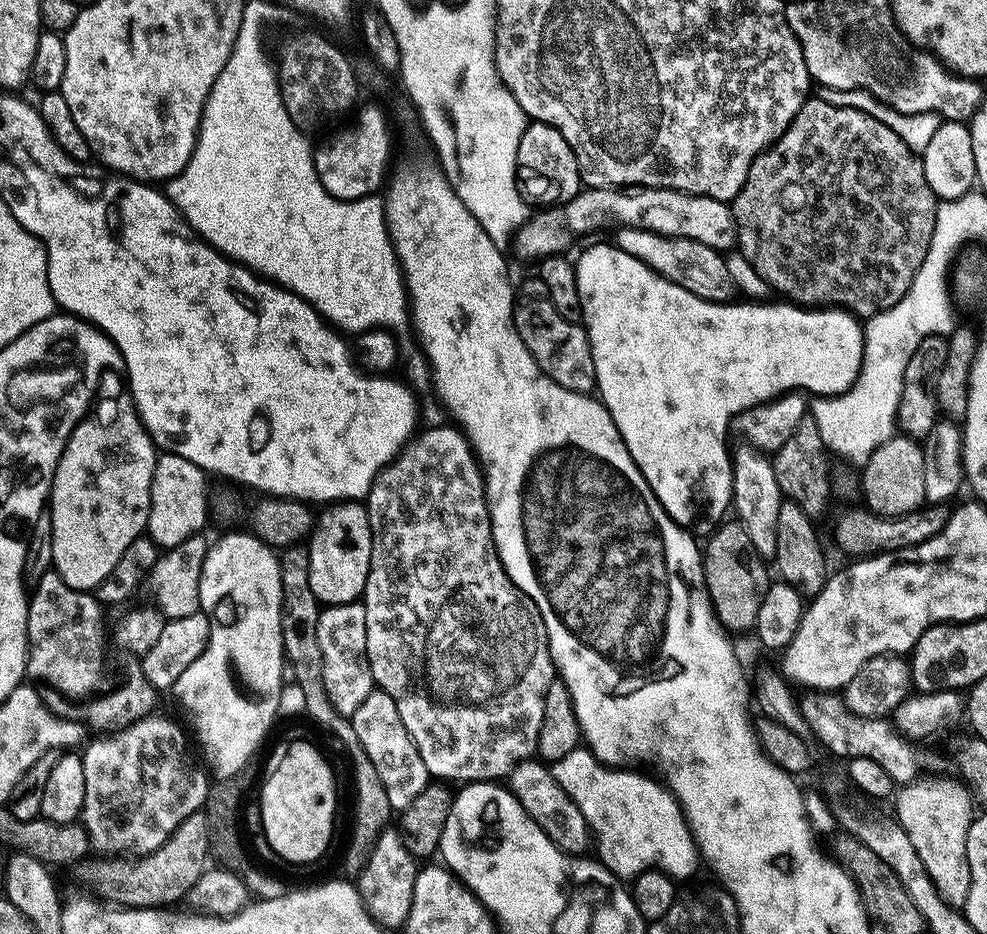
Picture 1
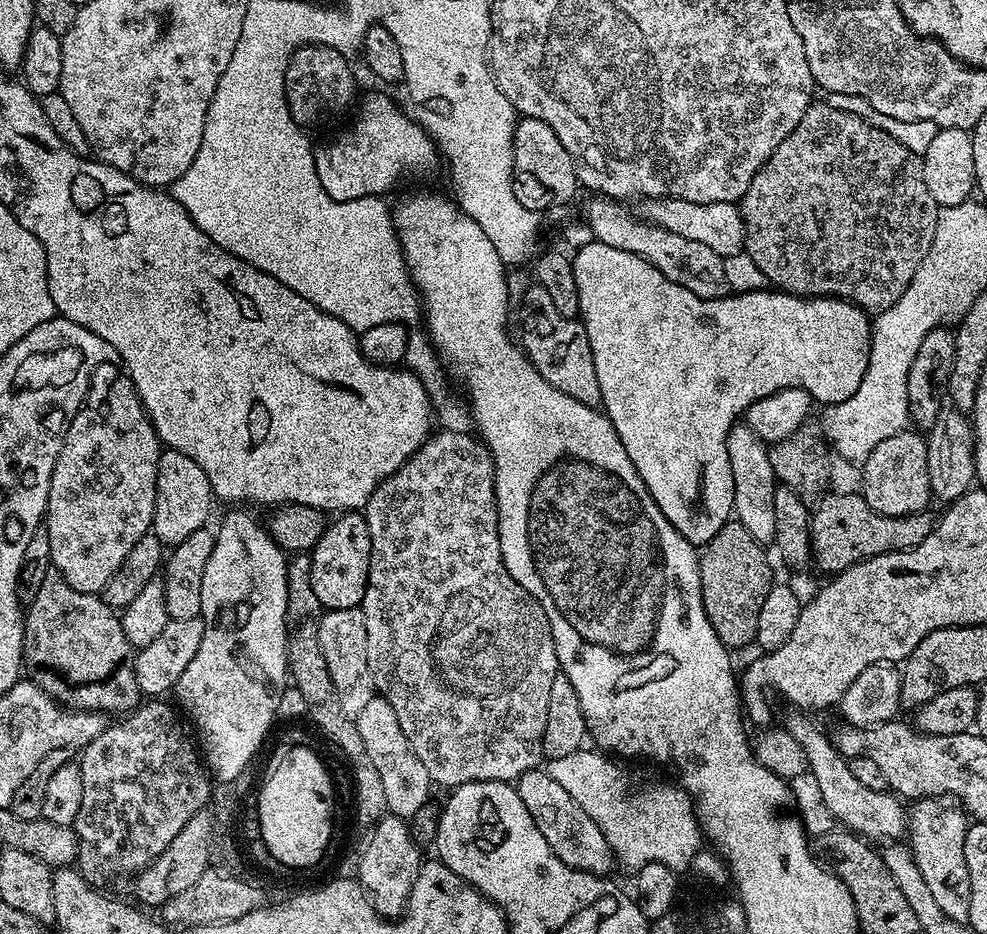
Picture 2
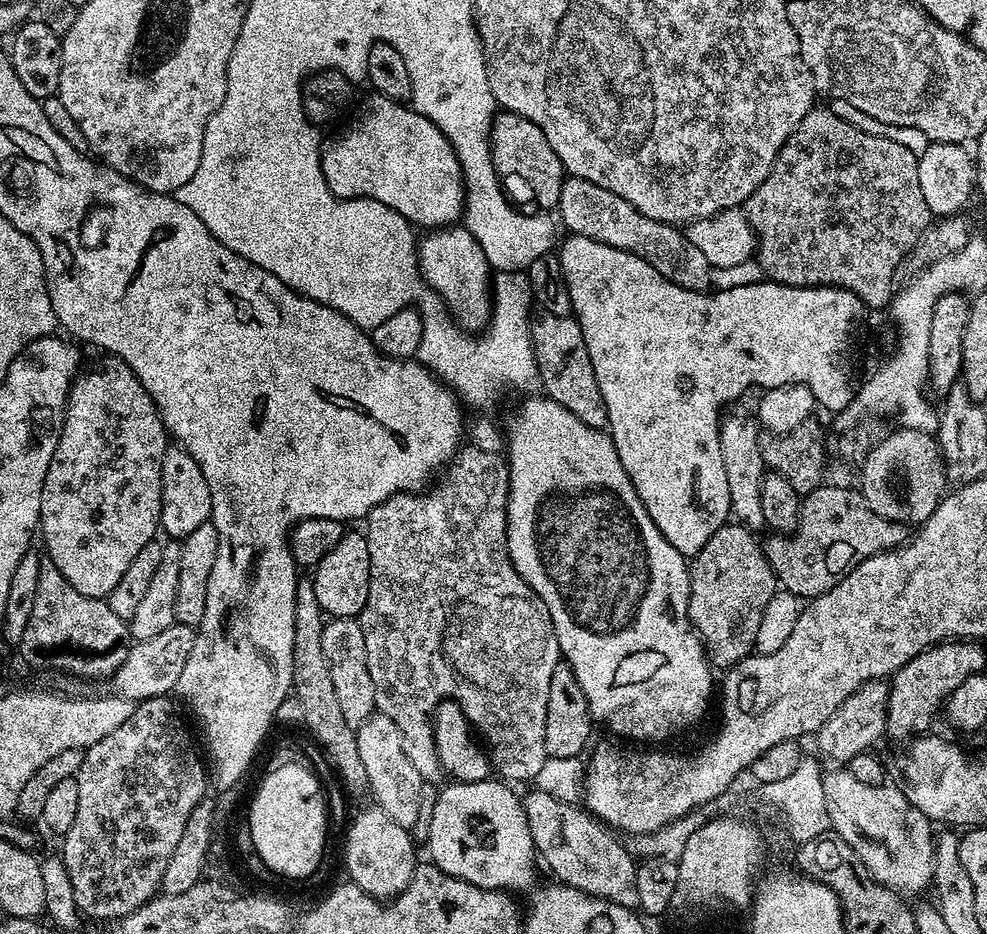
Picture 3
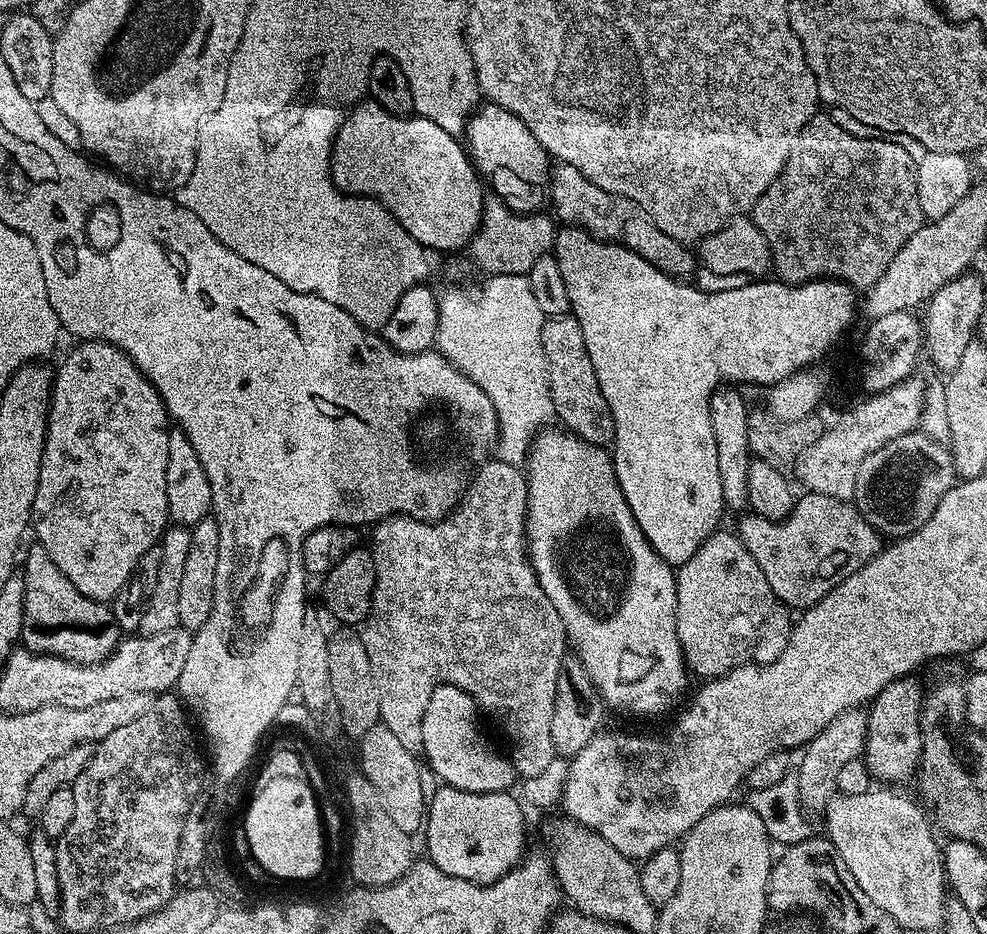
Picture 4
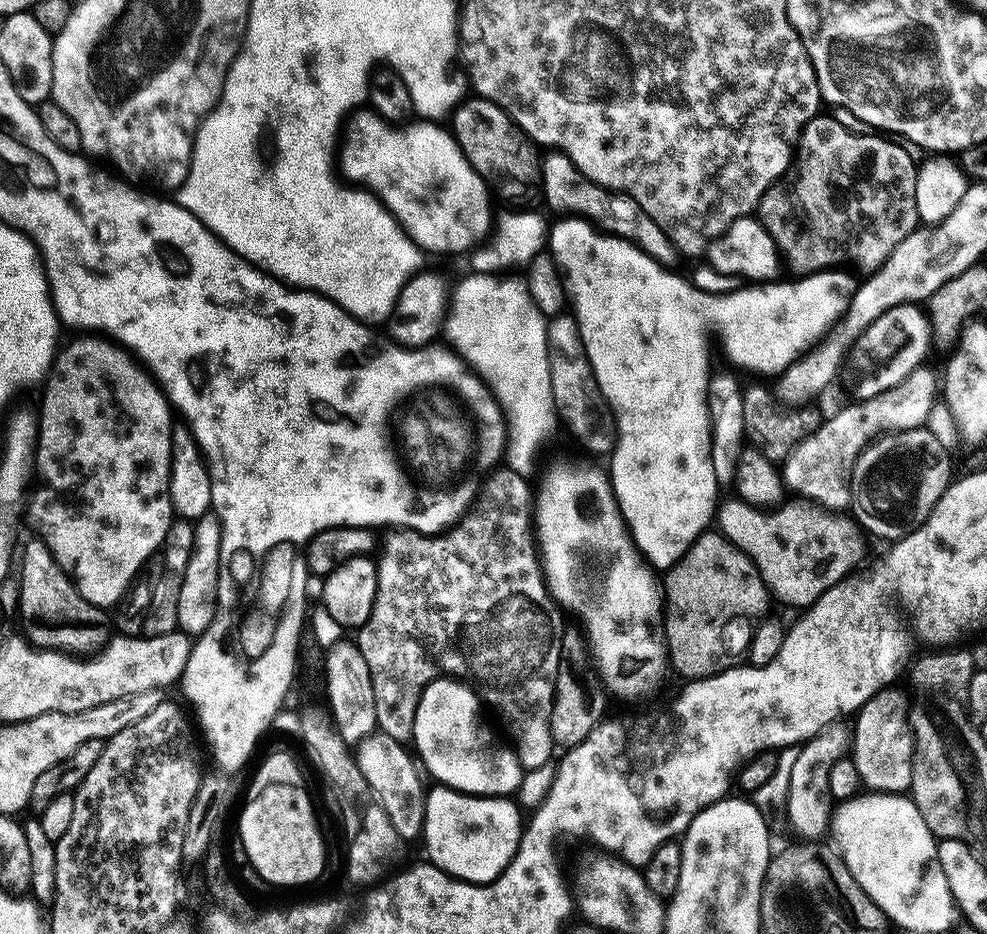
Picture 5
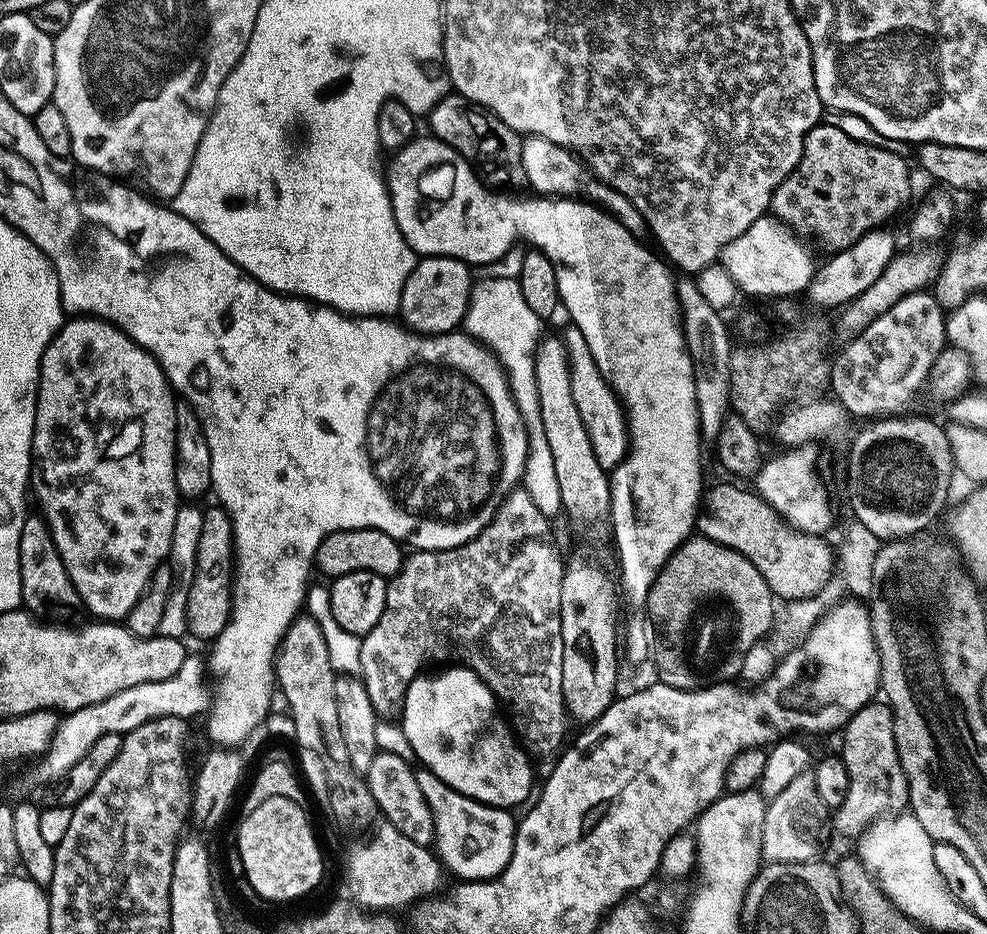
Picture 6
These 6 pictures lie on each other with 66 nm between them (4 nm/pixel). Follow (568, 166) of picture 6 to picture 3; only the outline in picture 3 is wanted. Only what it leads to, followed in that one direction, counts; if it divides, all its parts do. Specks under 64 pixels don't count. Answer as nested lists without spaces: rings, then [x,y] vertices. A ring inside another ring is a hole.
[[[568,176],[565,179],[559,212],[559,223],[563,227],[565,224],[571,235],[585,236],[594,242],[634,254],[654,266],[658,274],[691,292],[708,292],[712,288],[712,264],[706,262],[706,254],[702,254],[702,250],[698,250],[698,246],[694,246],[694,242],[690,242],[677,225],[646,218],[646,214],[630,206],[626,198],[618,198],[618,194],[602,190],[602,186],[594,186],[594,182],[586,182],[586,178]]]

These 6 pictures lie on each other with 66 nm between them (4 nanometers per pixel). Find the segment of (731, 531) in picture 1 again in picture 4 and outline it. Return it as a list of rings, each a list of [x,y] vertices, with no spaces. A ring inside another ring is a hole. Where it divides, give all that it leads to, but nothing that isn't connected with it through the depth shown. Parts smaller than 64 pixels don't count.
[[[724,531],[713,532],[686,563],[675,569],[676,633],[680,648],[684,651],[684,662],[693,677],[715,678],[741,667],[749,659],[756,632],[774,604],[770,582],[766,582],[766,574],[762,574],[750,550],[742,546],[735,531]]]

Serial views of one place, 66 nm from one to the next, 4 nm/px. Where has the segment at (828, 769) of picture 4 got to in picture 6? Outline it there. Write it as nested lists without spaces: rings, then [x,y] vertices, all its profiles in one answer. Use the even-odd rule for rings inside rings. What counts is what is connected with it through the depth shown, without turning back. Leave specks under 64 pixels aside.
[[[800,770],[792,781],[783,785],[777,796],[764,809],[762,826],[763,859],[774,864],[793,864],[815,860],[820,853],[820,835],[824,823],[829,823],[830,809],[818,798],[818,786],[814,786],[811,770]]]

